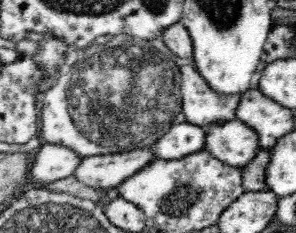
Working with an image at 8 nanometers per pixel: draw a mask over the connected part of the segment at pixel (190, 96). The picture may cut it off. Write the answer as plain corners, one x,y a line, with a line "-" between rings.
191,65
181,66
182,117
199,126
236,120
241,94
222,94

